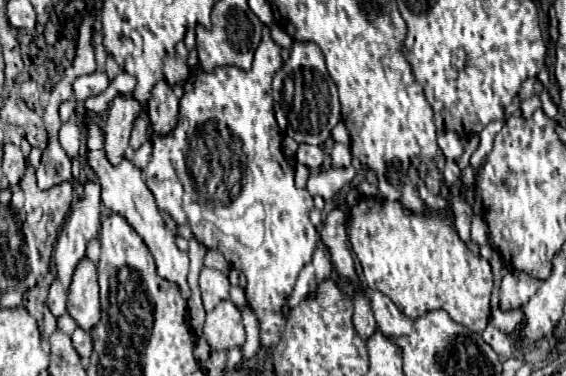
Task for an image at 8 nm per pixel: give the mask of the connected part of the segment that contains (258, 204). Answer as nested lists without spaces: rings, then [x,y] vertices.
[[[264,27],[262,41],[254,53],[254,65],[250,71],[238,67],[198,71],[194,89],[184,93],[180,99],[178,125],[168,135],[156,135],[152,139],[150,163],[144,169],[146,185],[154,193],[158,209],[166,211],[176,221],[176,225],[186,223],[200,243],[204,243],[208,249],[222,251],[226,261],[246,275],[246,297],[260,321],[260,341],[266,347],[280,341],[286,325],[280,309],[292,293],[300,269],[312,259],[318,241],[318,233],[308,219],[308,213],[314,207],[310,193],[294,185],[294,173],[282,171],[282,133],[274,119],[270,93],[272,77],[282,67],[280,53],[282,47],[272,41],[270,29]]]

